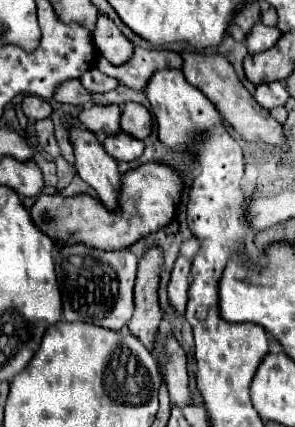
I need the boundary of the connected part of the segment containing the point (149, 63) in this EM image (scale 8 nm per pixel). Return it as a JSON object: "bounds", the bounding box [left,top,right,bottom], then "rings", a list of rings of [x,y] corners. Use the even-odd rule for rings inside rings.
{"bounds":[96,48,182,90],"rings":[[[134,48],[134,56],[132,60],[128,60],[128,64],[114,66],[100,57],[96,67],[100,72],[124,82],[132,90],[144,90],[154,72],[166,68],[182,70],[182,58],[176,52],[168,52],[168,50]]]}

